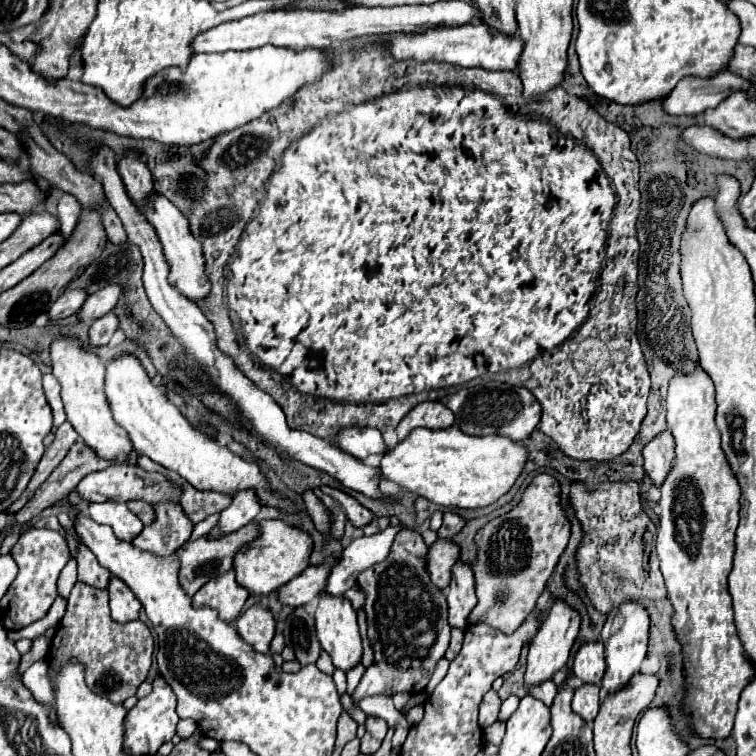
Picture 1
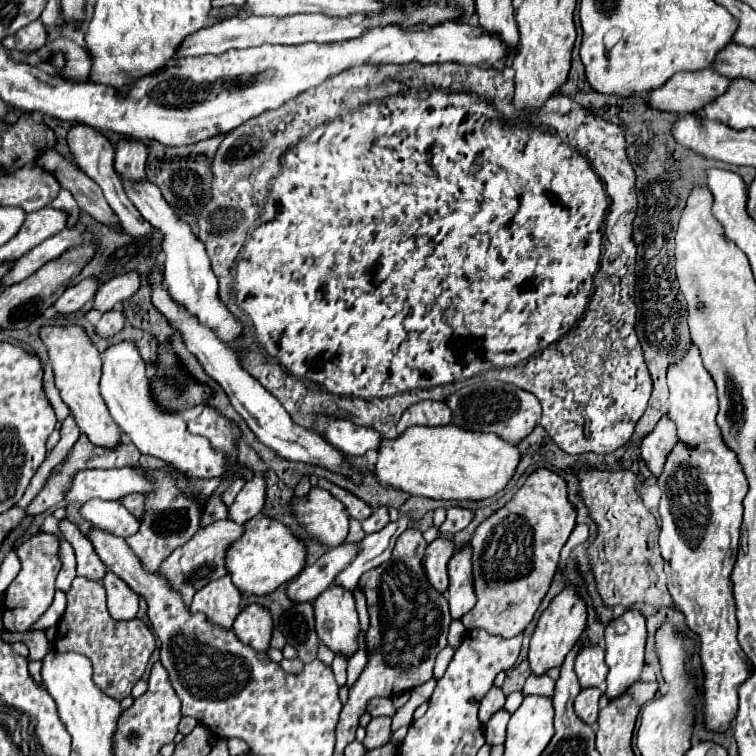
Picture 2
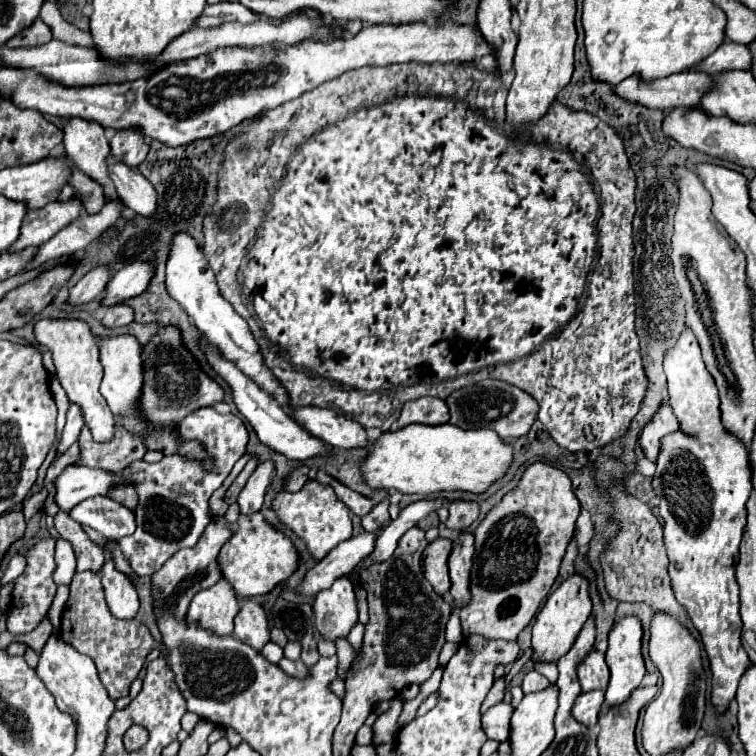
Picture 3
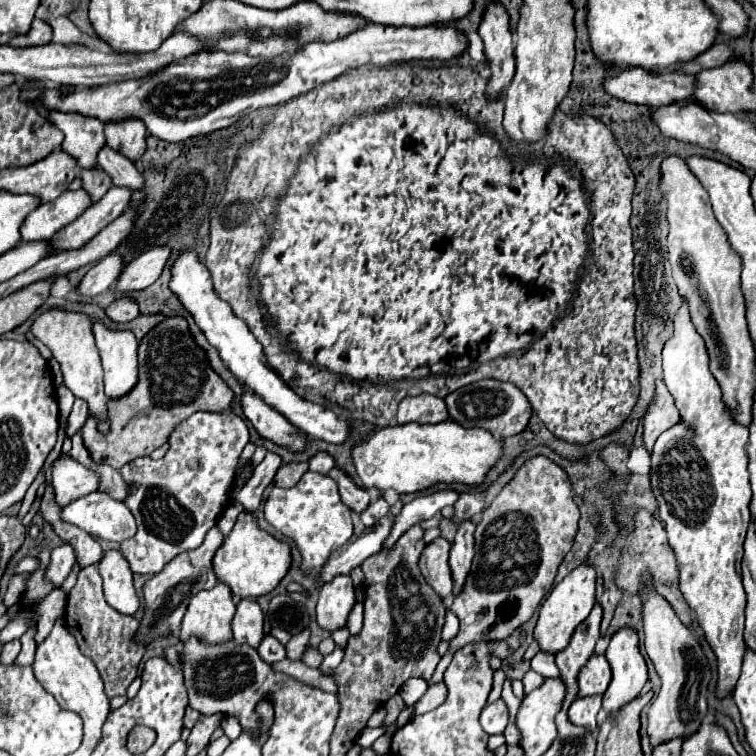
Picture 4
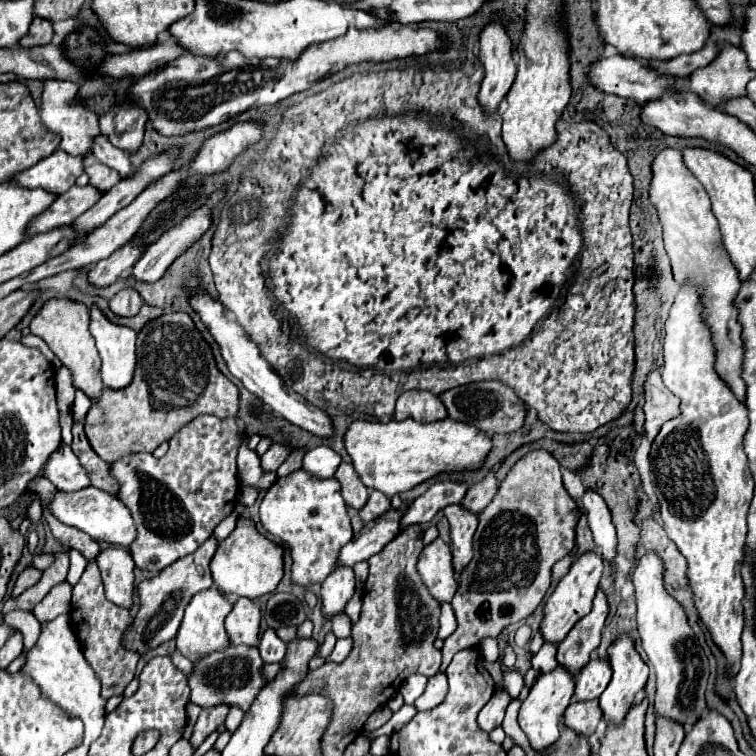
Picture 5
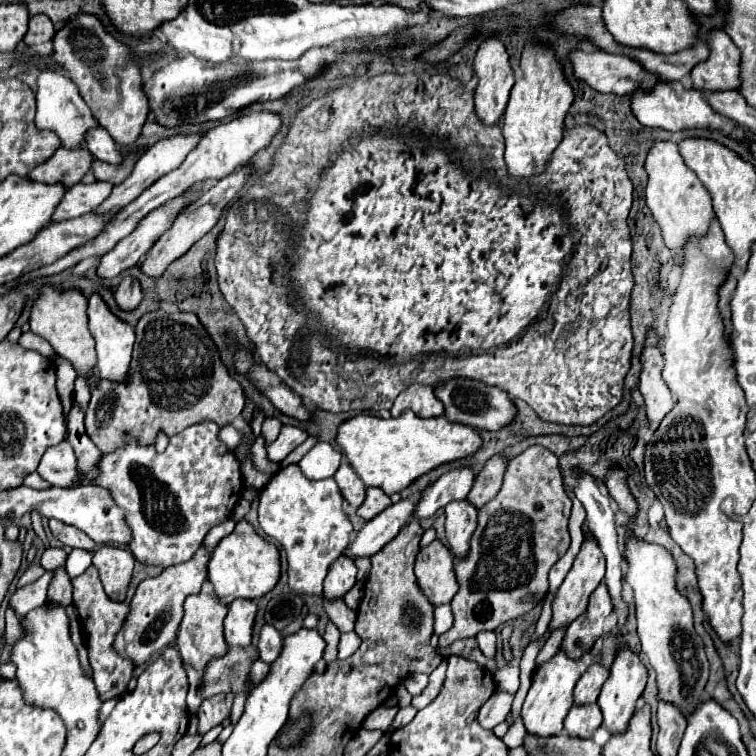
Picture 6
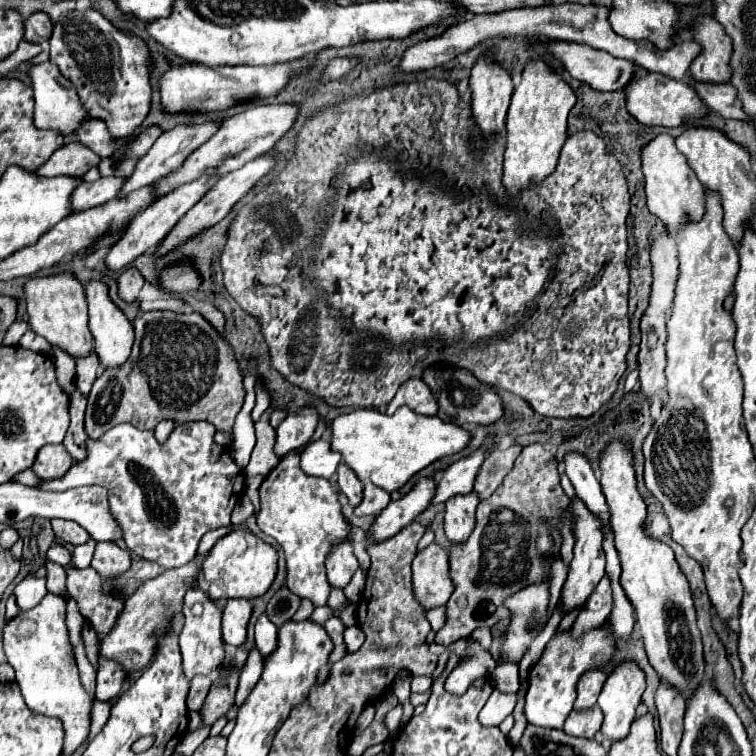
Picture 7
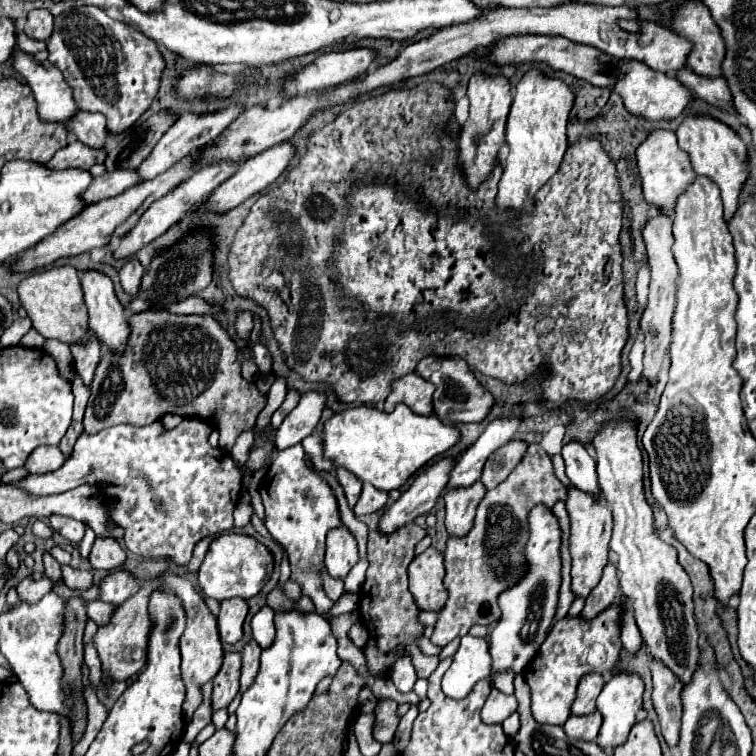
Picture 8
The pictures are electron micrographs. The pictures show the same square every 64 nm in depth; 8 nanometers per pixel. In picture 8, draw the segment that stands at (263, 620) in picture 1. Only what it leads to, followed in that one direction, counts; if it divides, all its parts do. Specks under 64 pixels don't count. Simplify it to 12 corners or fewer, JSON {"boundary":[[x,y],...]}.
{"boundary":[[228,598],[220,606],[222,642],[236,644],[248,614],[248,602]]}

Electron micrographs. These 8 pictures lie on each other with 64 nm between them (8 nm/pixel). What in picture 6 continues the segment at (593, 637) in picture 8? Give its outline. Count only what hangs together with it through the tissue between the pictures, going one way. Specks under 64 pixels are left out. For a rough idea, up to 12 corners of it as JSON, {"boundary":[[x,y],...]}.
{"boundary":[[560,650],[536,668],[522,706],[526,734],[562,732],[582,672],[600,662]]}

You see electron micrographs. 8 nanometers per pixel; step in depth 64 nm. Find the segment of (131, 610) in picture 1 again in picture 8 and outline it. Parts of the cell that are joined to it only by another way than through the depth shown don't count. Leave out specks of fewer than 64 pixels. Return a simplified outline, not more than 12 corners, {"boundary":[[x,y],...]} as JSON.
{"boundary":[[98,538],[90,564],[114,572],[126,562],[126,552],[112,538]]}

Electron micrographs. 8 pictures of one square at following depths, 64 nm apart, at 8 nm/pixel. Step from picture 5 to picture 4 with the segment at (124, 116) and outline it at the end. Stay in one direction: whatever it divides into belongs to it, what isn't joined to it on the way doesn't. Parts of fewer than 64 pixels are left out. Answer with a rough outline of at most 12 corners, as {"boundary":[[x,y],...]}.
{"boundary":[[140,120],[104,124],[106,144],[136,162],[146,152]]}

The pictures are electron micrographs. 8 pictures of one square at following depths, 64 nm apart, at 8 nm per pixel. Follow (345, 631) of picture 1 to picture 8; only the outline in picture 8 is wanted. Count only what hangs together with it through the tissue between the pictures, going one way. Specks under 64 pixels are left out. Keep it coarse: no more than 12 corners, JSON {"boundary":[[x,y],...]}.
{"boundary":[[336,528],[326,538],[326,570],[344,580],[358,562],[354,536]]}

